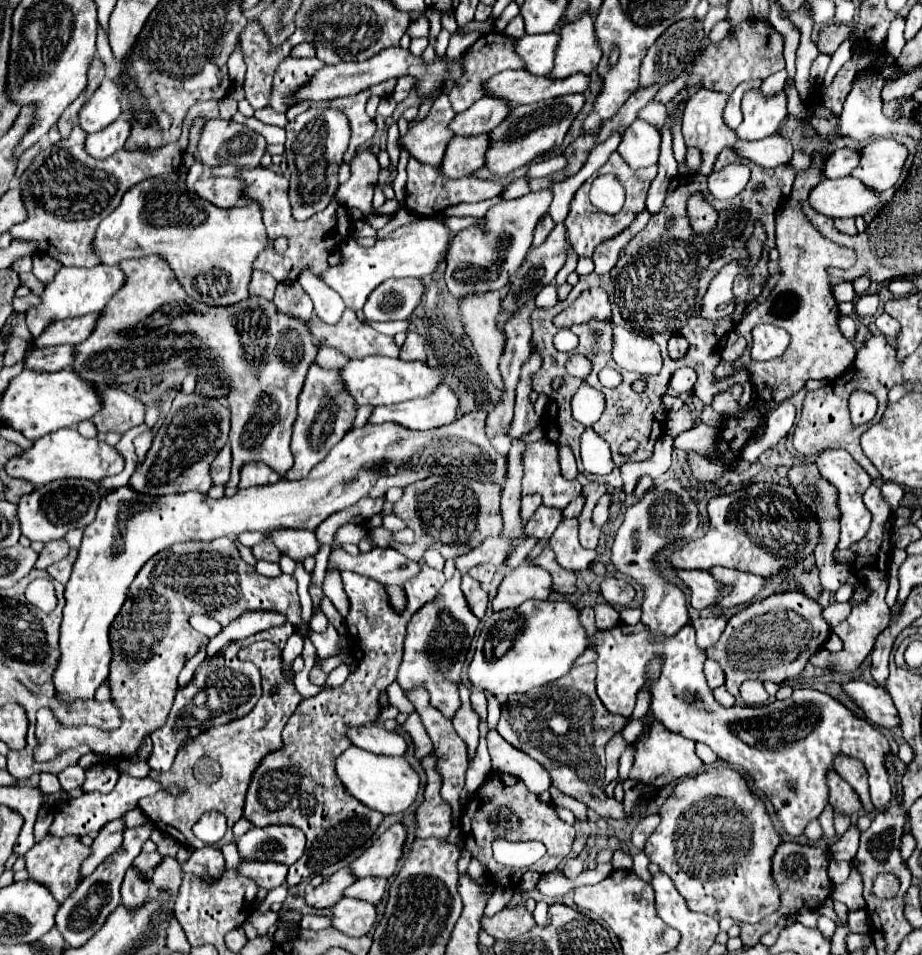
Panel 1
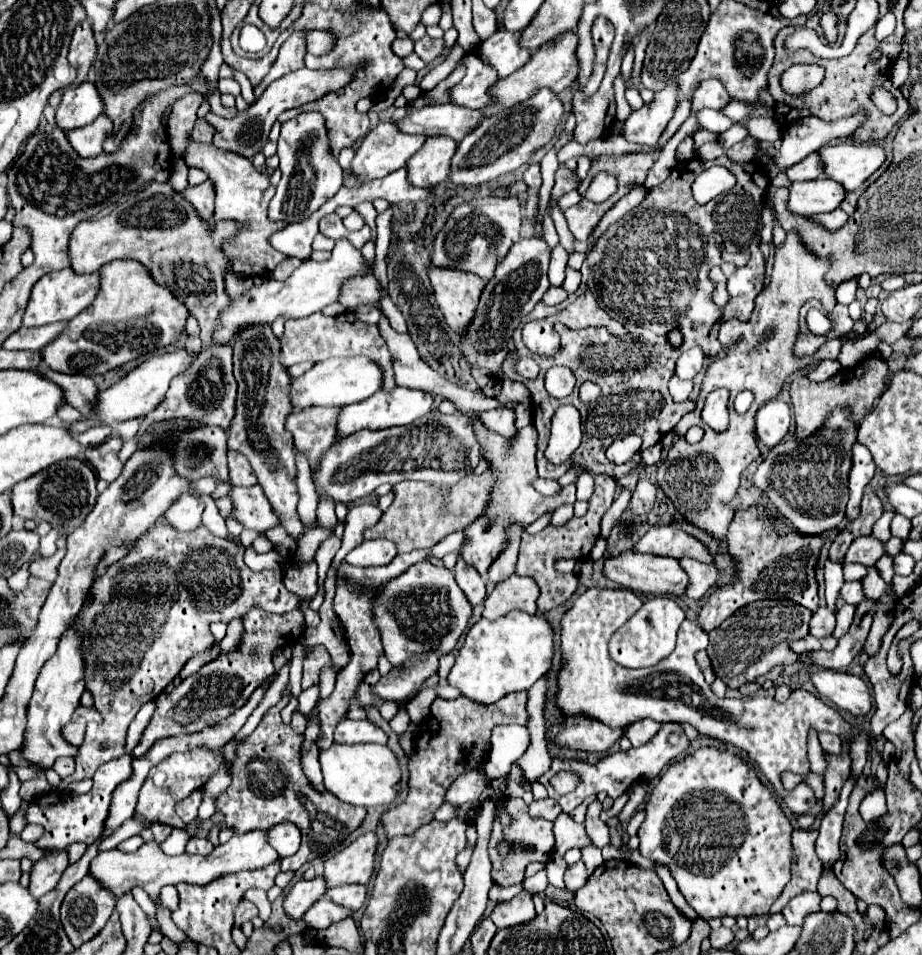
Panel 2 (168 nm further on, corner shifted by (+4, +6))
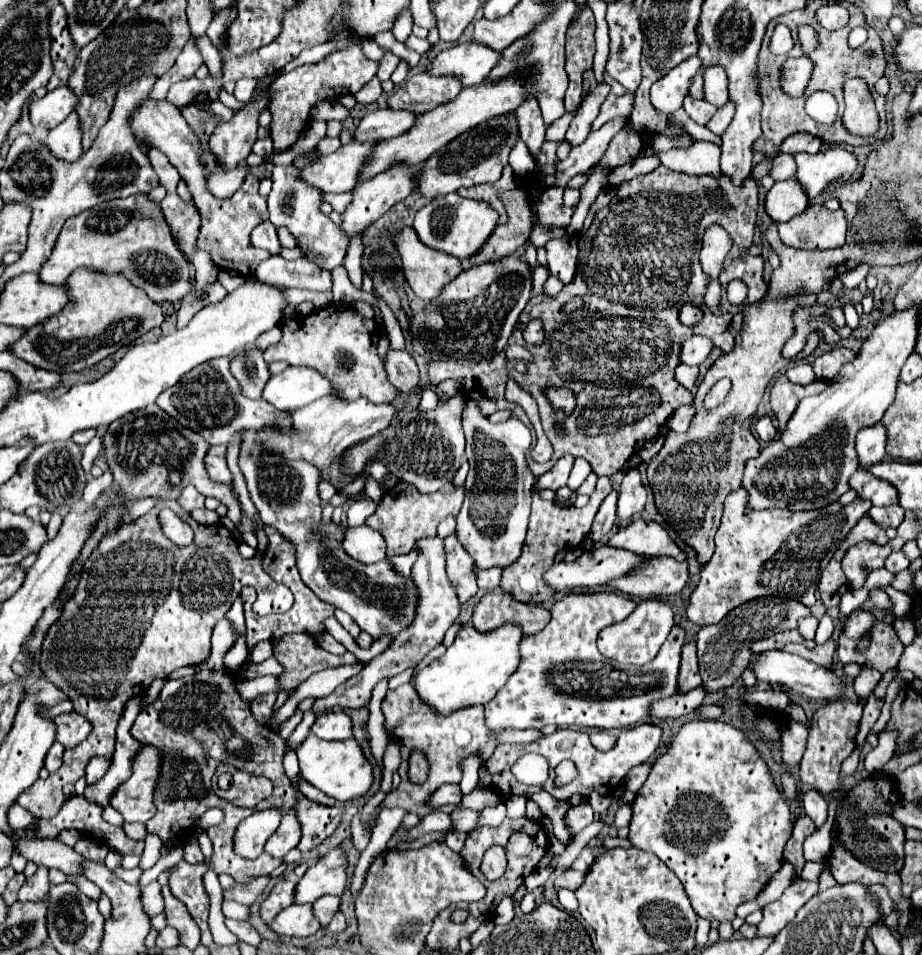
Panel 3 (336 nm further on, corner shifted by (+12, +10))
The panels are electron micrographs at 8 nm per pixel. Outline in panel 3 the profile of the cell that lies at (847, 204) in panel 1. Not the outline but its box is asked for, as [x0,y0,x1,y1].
[765,178,809,222]

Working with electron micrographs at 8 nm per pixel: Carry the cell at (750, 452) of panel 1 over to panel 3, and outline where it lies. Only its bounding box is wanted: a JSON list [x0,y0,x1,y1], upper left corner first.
[755,416,777,442]

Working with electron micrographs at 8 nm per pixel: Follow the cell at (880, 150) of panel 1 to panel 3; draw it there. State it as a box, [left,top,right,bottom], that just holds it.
[795,146,857,198]

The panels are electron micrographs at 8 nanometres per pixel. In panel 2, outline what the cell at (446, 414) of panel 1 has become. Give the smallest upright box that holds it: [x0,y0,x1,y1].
[335,388,433,442]

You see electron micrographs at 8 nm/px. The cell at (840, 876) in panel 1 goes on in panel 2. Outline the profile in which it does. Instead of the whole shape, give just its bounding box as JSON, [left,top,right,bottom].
[817,777,857,868]

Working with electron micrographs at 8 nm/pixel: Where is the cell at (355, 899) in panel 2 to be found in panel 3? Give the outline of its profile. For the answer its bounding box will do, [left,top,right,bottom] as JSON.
[313,894,341,924]

